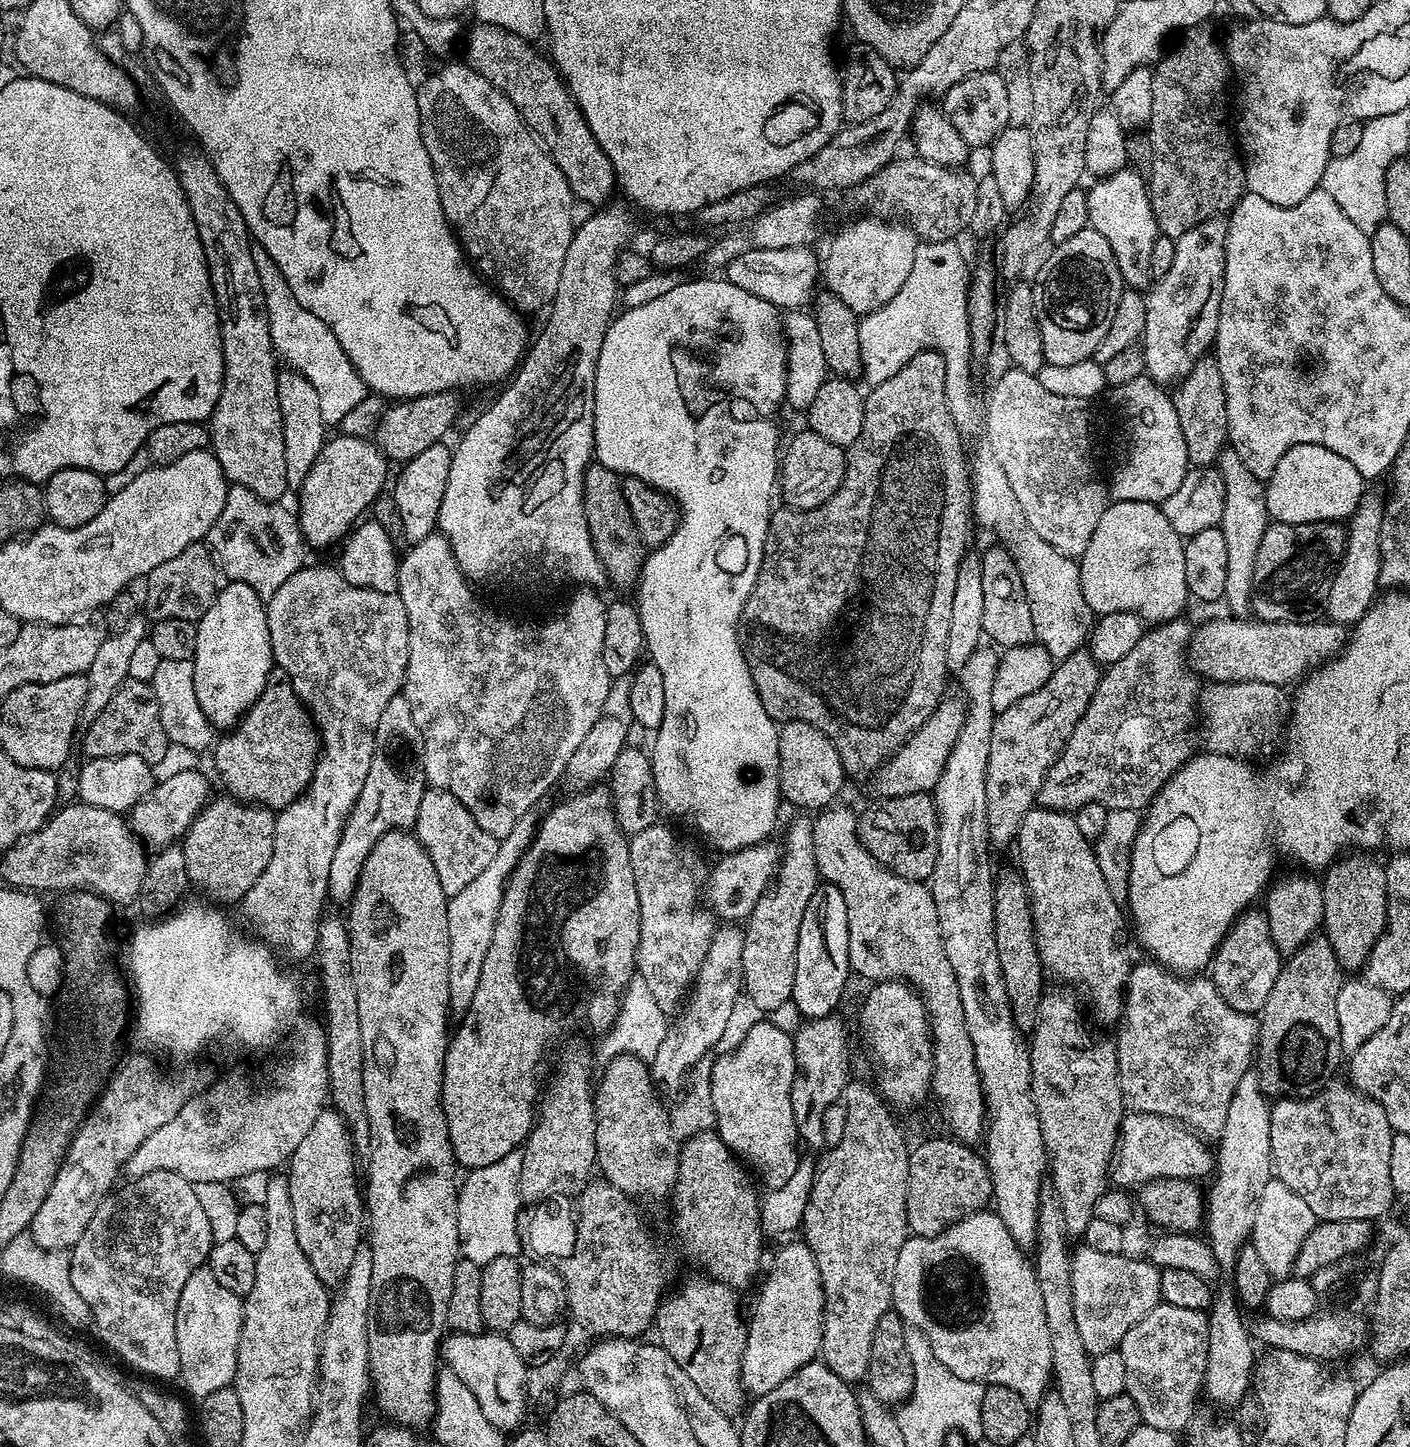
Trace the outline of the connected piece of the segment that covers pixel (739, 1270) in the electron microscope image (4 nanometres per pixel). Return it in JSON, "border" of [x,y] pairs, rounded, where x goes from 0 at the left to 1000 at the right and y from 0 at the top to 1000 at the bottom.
{"border":[[[505,781],[496,782],[484,789],[479,820],[477,822],[475,827],[479,851],[482,853],[483,858],[488,862],[489,867],[494,868],[494,872],[507,884],[518,887],[523,891],[527,891],[527,887],[532,887],[538,880],[539,873],[542,871],[543,852],[539,845],[540,827],[536,824],[537,819],[535,815],[533,819],[533,815],[534,813],[531,808],[526,804],[521,796],[516,794],[510,784]]]}

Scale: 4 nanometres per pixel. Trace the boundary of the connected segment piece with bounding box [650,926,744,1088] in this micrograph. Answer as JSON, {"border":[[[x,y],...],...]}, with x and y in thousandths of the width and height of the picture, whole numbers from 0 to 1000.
{"border":[[[511,640],[505,646],[504,657],[501,657],[501,662],[487,689],[485,703],[474,710],[474,717],[470,720],[470,723],[467,723],[467,728],[461,733],[462,743],[470,751],[471,749],[474,752],[479,752],[482,748],[484,750],[493,736],[502,730],[501,727],[507,721],[510,722],[513,719],[515,706],[518,706],[521,692],[523,692],[528,681],[527,653],[528,643],[525,640]]]}

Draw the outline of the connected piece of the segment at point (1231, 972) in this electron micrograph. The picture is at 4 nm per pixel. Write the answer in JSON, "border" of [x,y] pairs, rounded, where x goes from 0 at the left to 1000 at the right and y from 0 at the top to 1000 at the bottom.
{"border":[[[885,629],[877,633],[872,641],[860,662],[858,677],[861,679],[864,687],[867,687],[867,690],[870,690],[870,692],[872,692],[875,698],[894,701],[898,695],[898,690],[900,689],[904,679],[906,677],[909,661],[901,648],[899,634],[896,630],[888,630]]]}

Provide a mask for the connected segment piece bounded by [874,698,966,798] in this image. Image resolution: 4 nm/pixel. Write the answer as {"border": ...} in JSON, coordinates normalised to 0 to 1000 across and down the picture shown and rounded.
{"border":[[[670,482],[667,484],[667,487],[654,499],[654,502],[650,504],[643,513],[635,519],[635,522],[632,522],[630,526],[621,534],[620,540],[624,544],[623,549],[627,551],[633,550],[642,550],[643,549],[651,549],[652,547],[660,548],[663,545],[665,538],[668,538],[668,532],[671,532],[671,527],[674,524],[674,518],[677,518],[677,513],[679,513],[679,509],[682,507],[684,501],[684,493],[685,487],[683,483],[674,484]]]}

